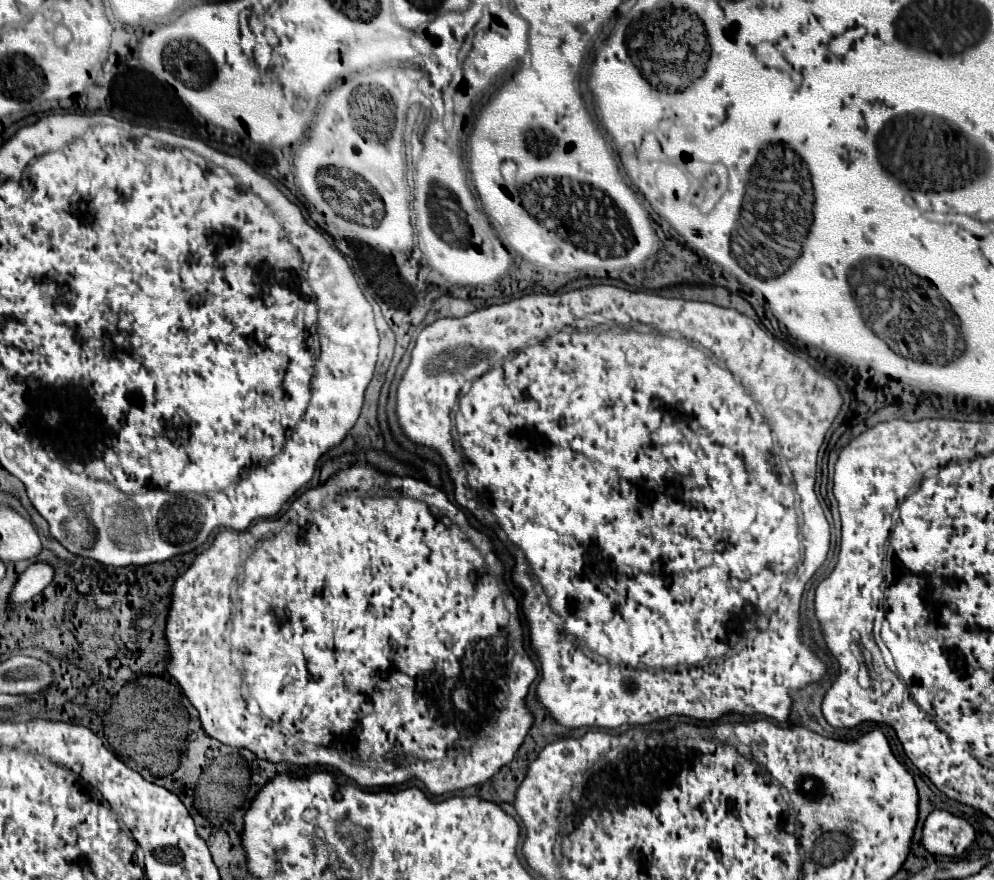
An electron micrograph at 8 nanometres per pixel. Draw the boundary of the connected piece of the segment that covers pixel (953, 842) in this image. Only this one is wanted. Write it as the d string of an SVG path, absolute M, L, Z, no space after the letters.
M934 810L924 822L922 844L934 856L960 856L974 842L974 828L944 810Z

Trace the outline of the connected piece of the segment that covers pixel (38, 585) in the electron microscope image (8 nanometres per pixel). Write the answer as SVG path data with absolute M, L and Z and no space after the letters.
M30 564L16 580L14 588L12 588L12 594L10 594L10 604L12 608L16 606L22 606L26 602L30 602L36 594L40 594L50 582L52 582L52 576L54 576L54 568L48 566L48 564Z

